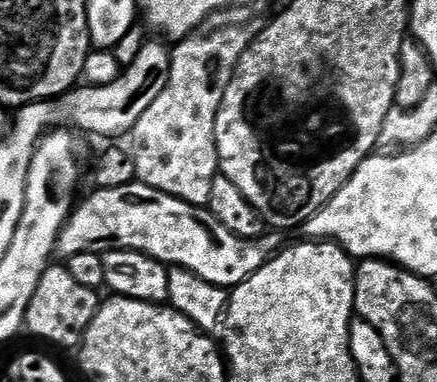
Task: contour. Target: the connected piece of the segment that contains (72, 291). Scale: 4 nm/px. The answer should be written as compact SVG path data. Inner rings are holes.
M52 266L41 274L41 282L37 282L37 290L29 302L29 310L25 321L26 331L48 340L51 344L60 344L63 348L74 349L83 343L83 335L93 322L95 311L101 303L100 293L89 286L81 286L81 282L73 279L73 274L65 266Z

